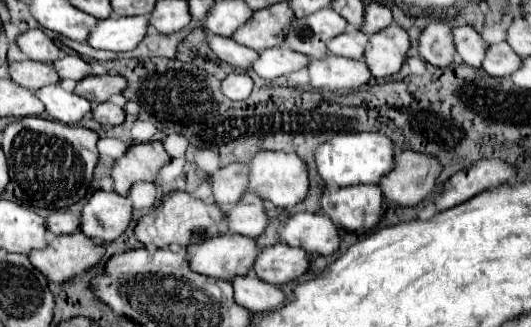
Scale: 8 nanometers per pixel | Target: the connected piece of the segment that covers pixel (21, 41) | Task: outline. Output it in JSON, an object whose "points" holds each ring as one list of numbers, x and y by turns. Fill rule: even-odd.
{"points":[[29,29,29,31,21,33,17,37,17,45,19,45,21,53,33,61,53,63,61,55,57,45,41,29]]}

